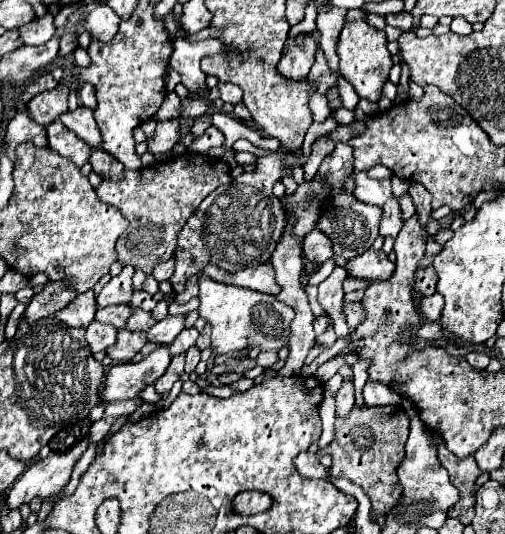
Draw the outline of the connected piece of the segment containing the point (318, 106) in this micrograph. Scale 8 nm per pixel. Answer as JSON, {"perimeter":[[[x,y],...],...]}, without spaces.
{"perimeter":[[[319,92],[311,94],[311,112],[313,112],[315,122],[325,122],[331,116],[329,102],[327,102],[327,98],[323,94],[319,94]]]}

